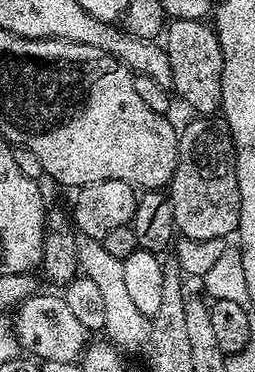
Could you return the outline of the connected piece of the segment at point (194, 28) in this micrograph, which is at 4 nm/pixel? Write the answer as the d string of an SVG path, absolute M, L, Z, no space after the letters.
M169 20L166 25L166 48L172 72L171 88L175 96L185 101L196 115L216 115L222 103L222 47L215 28L207 20Z

